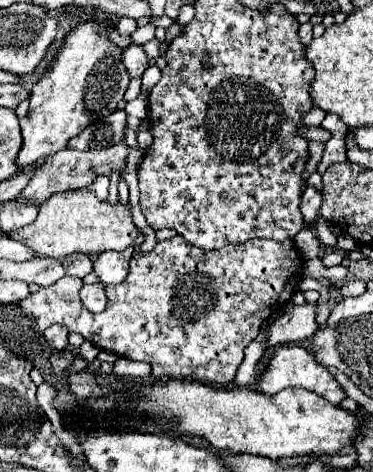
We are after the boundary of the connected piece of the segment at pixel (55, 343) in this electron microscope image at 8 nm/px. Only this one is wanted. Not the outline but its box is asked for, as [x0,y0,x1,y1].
[44,325,68,351]

